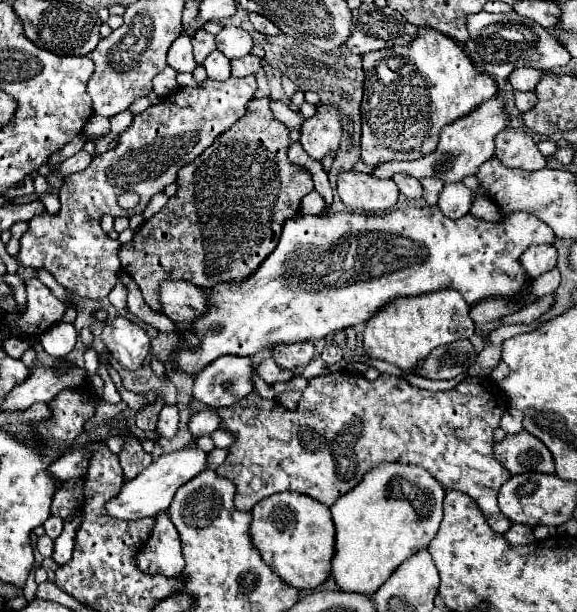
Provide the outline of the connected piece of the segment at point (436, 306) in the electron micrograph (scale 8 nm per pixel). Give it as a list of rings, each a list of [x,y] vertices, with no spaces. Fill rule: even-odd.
[[[447,288],[423,296],[391,300],[387,308],[381,308],[371,320],[365,322],[363,348],[371,358],[381,358],[405,372],[411,372],[433,348],[469,338],[473,332],[475,322],[469,316],[469,304],[463,296],[459,296],[459,292]]]

